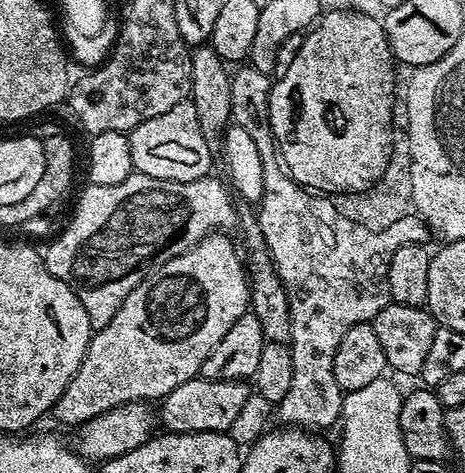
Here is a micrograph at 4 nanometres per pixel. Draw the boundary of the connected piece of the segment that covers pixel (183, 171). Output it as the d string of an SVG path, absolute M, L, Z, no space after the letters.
M190 100L174 104L174 108L162 112L162 116L150 116L150 120L127 131L127 136L135 173L167 182L189 182L209 177L214 152L206 144L206 136L202 136L202 124L198 124L198 112Z

